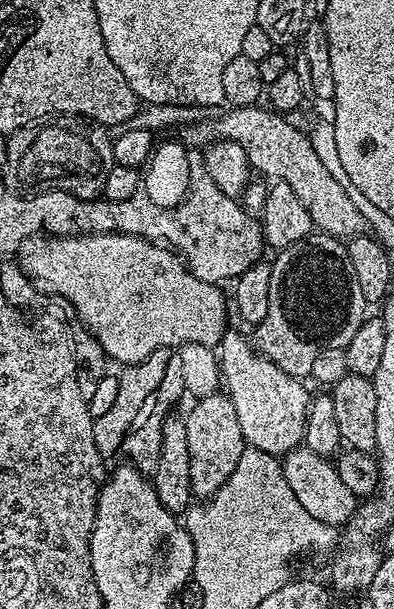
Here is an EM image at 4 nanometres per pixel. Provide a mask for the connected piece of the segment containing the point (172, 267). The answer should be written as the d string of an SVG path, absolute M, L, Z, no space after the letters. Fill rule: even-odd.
M91 233L88 235L49 235L42 239L34 240L32 243L26 244L19 253L19 264L25 270L25 274L34 282L37 281L41 285L46 285L53 293L58 293L65 301L73 304L75 312L81 316L80 324L88 329L90 333L95 335L95 339L99 339L99 343L103 347L103 351L109 356L110 362L117 363L121 361L122 366L133 365L136 361L147 359L147 355L151 355L151 351L156 349L171 349L180 347L187 343L203 343L214 347L220 346L222 335L227 332L225 325L225 301L227 305L227 297L220 293L217 285L208 285L205 281L201 281L186 267L184 260L174 250L166 247L157 241L147 241L143 237L136 237L130 233Z

